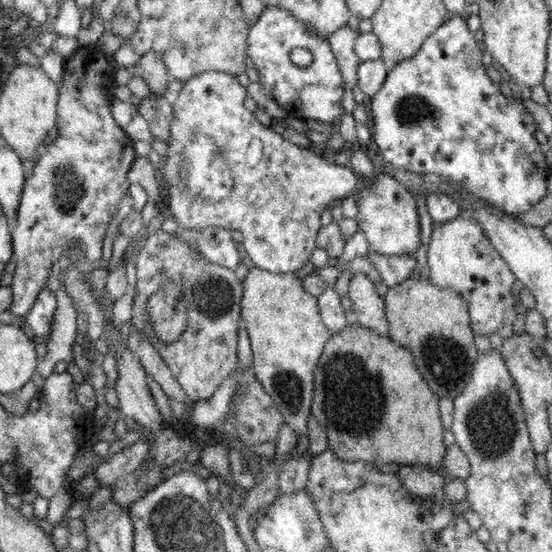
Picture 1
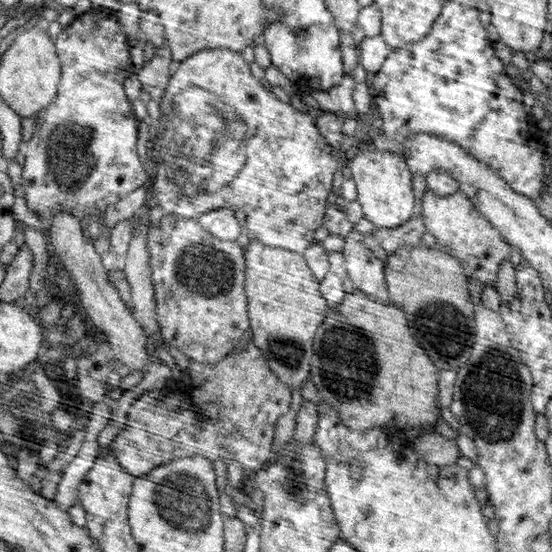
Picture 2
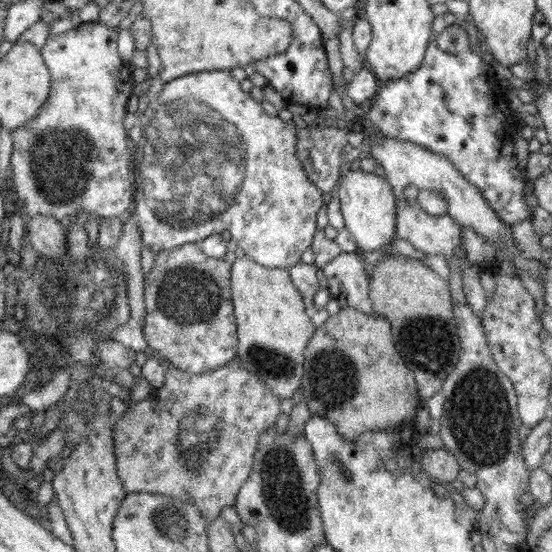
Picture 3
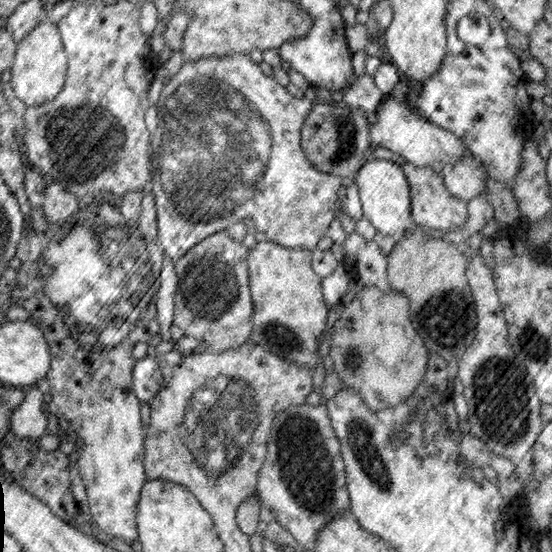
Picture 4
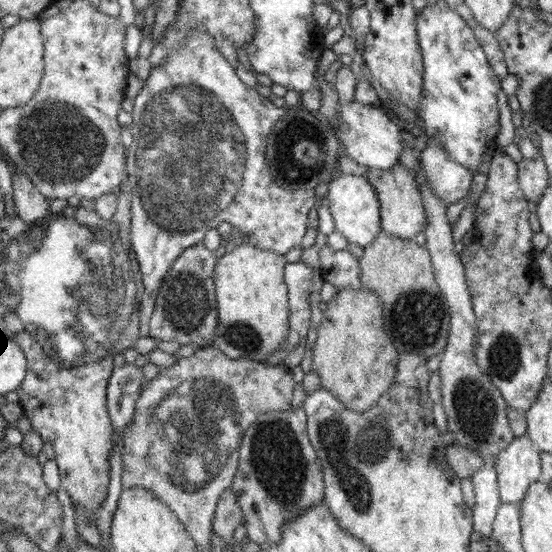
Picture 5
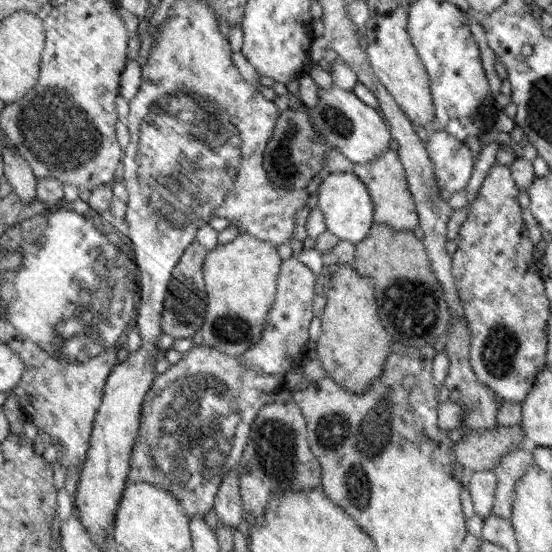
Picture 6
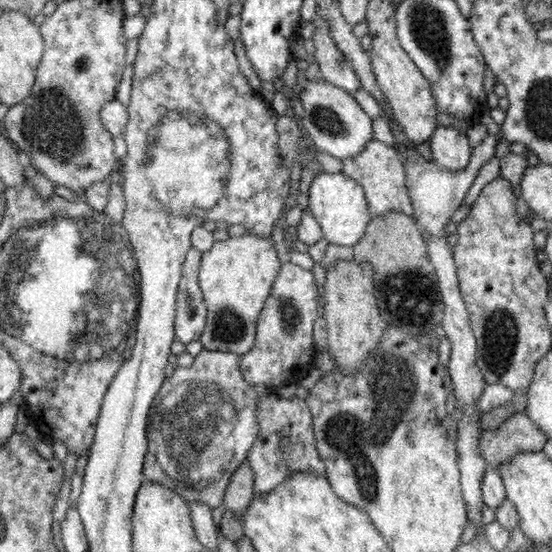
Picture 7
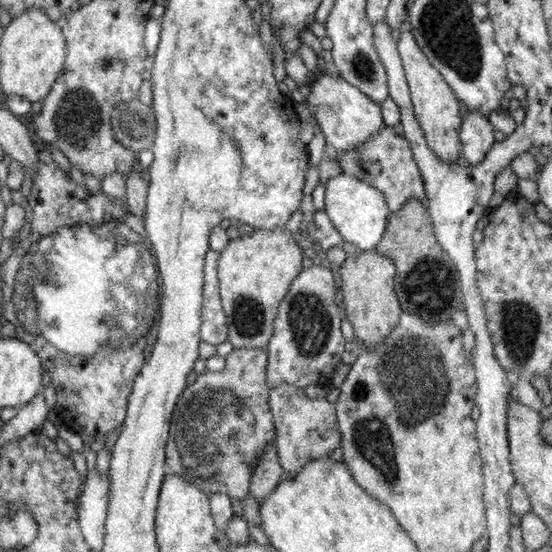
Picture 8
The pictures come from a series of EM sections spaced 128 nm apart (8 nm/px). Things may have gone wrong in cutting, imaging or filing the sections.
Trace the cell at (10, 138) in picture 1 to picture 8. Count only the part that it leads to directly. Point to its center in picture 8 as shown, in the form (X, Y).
(32, 53)

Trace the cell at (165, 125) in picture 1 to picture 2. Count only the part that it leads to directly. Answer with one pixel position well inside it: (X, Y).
(155, 78)

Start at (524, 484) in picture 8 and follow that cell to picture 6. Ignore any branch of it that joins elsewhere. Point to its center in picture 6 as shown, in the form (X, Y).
(537, 518)

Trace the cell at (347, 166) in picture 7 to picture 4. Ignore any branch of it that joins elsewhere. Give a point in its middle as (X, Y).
(432, 207)

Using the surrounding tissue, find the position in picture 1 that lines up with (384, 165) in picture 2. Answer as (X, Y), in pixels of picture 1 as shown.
(380, 188)

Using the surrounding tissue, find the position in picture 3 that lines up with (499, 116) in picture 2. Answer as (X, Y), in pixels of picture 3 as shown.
(490, 140)

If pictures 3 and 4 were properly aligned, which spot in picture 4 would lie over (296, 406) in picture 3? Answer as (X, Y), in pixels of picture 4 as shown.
(320, 393)

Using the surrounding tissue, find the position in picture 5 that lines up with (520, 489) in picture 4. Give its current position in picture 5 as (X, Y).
(496, 503)

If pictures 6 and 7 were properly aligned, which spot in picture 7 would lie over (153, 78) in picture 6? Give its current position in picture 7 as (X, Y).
(152, 86)

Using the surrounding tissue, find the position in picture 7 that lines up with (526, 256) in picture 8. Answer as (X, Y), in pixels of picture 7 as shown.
(500, 253)

